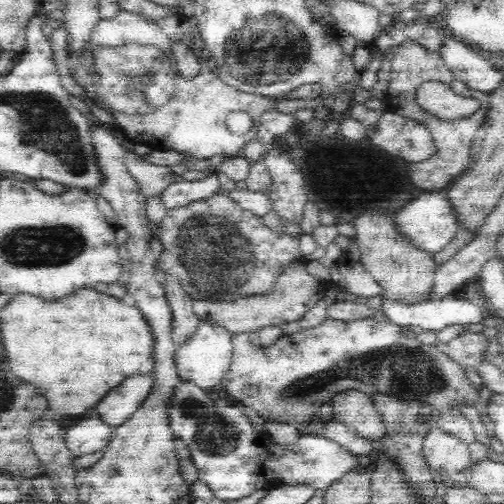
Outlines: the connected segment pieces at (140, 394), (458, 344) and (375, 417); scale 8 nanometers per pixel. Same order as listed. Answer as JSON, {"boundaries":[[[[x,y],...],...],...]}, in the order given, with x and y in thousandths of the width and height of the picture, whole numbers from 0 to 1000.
{"boundaries":[[[[296,744],[246,750],[210,782],[210,790],[202,790],[190,813],[214,843],[226,849],[238,845],[286,802],[298,782],[302,758]]],[[[919,659],[887,681],[865,683],[879,700],[899,714],[921,738],[948,734],[960,722],[968,673],[964,663]]],[[[690,770],[667,782],[655,798],[663,827],[706,847],[726,869],[754,873],[766,861],[762,823],[730,780]]]]}

